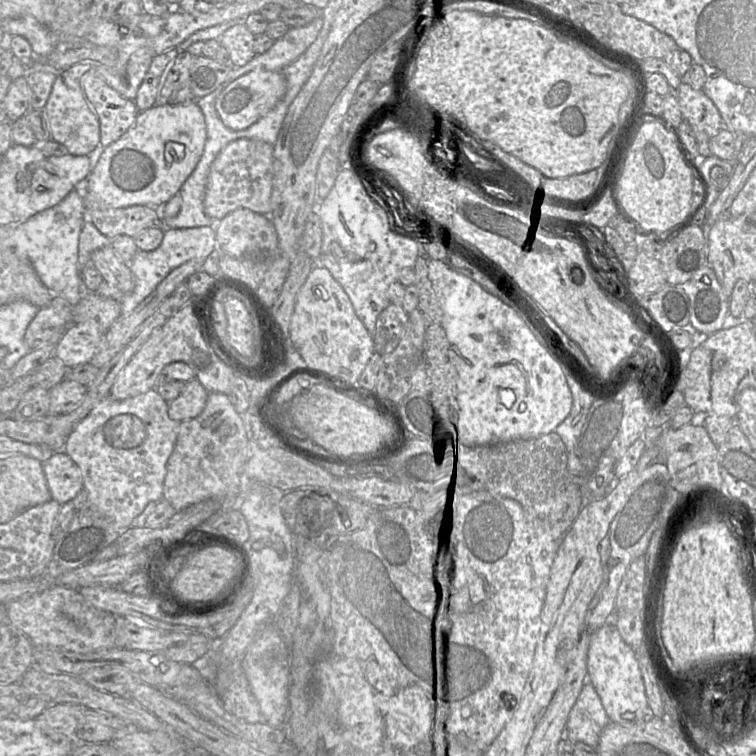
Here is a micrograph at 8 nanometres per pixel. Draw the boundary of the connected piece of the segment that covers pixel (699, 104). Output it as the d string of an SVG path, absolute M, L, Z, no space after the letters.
M686 83L676 90L676 97L685 121L691 126L702 157L711 154L710 141L722 129L725 123L715 104L703 93Z

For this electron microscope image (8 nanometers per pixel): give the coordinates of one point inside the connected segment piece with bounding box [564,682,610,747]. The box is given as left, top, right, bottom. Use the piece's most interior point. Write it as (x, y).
(587, 718)

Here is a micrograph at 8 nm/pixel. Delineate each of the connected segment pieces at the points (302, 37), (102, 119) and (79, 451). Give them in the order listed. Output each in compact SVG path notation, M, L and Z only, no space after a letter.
M320 15L305 26L289 28L284 36L274 40L270 49L256 54L247 64L236 68L246 66L246 69L253 70L282 71L316 40L323 23Z
M96 68L83 75L81 84L99 118L100 145L107 147L128 131L140 111L134 100L123 97L96 74Z
M156 389L123 400L106 397L75 427L62 449L82 472L83 489L88 494L87 507L111 519L120 530L131 527L132 521L150 502L163 499L167 462L181 424L169 417L168 406Z

